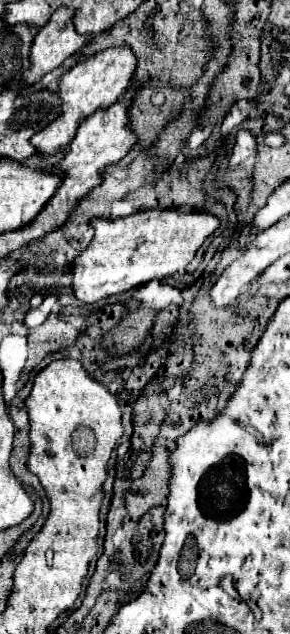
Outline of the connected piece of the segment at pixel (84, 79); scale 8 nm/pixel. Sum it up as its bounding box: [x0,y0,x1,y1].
[31,47,135,157]

